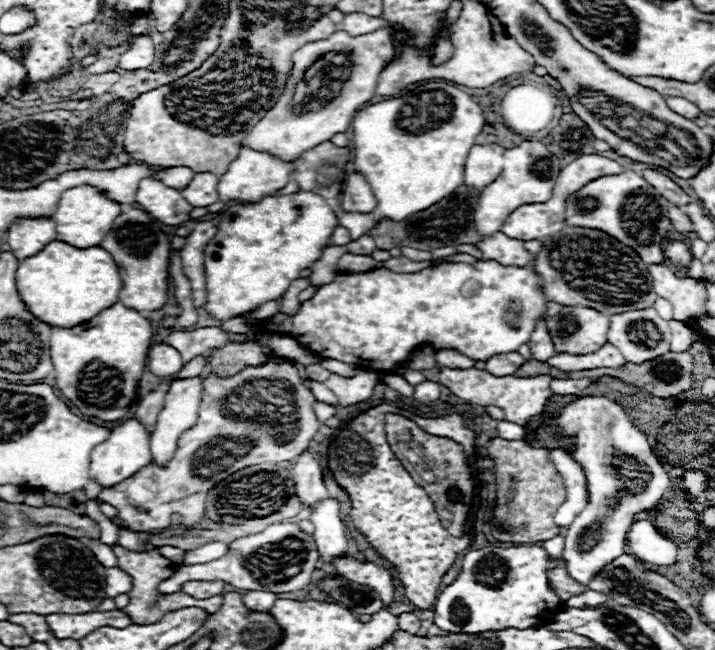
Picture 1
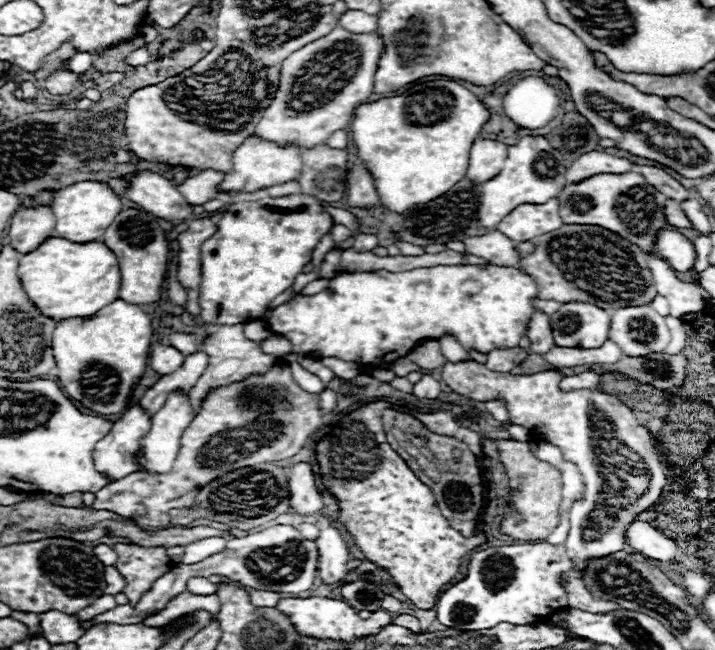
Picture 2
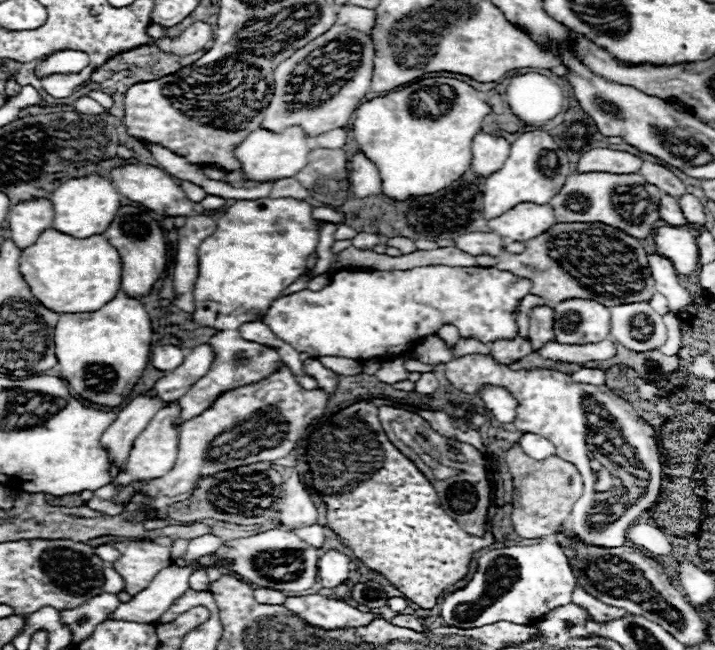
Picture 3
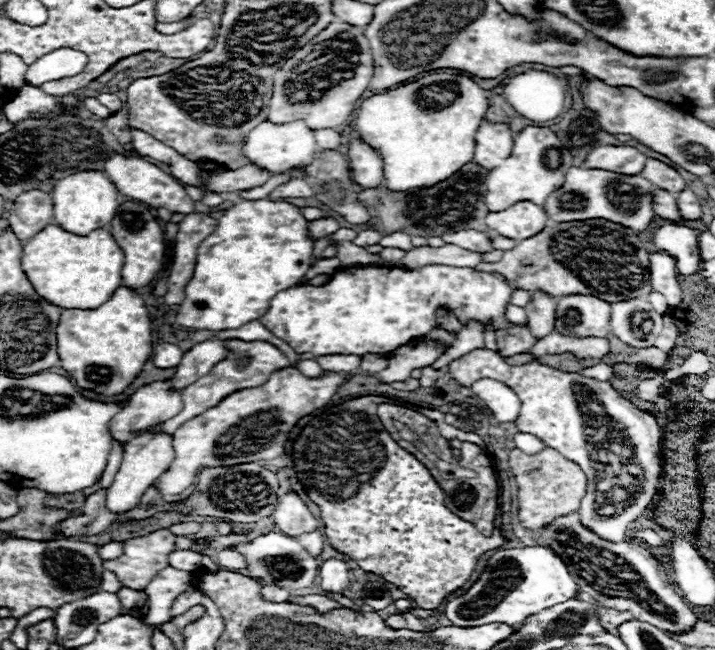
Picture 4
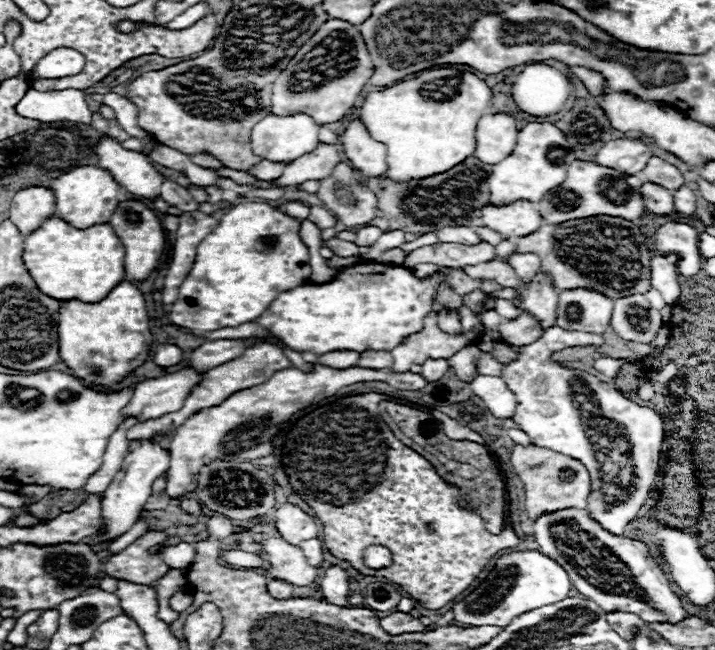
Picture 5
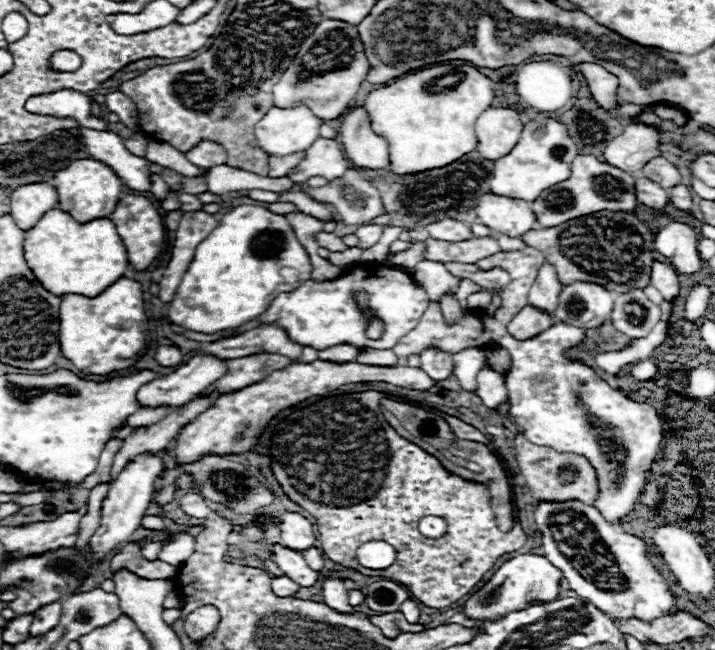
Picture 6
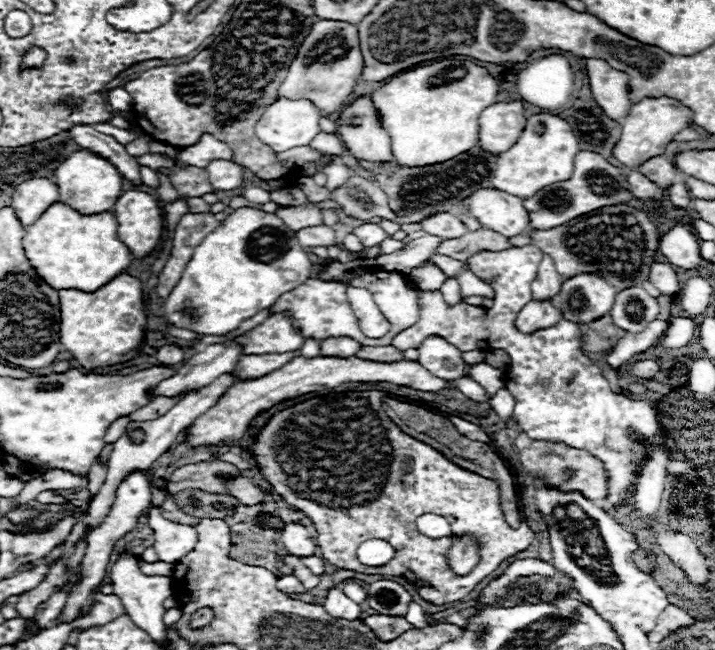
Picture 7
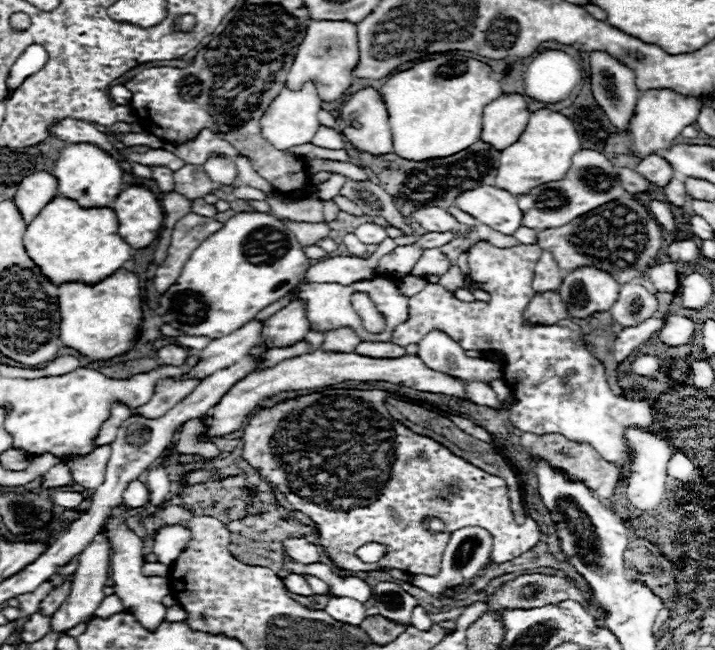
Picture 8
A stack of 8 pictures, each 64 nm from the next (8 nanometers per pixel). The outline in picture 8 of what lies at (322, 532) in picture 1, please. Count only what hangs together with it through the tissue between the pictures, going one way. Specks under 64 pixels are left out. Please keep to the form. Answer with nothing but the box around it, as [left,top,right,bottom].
[324,596,366,624]

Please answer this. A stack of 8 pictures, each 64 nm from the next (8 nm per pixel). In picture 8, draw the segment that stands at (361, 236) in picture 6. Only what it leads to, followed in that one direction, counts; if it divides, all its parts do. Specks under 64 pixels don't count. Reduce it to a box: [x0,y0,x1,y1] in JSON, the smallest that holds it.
[354,224,386,244]

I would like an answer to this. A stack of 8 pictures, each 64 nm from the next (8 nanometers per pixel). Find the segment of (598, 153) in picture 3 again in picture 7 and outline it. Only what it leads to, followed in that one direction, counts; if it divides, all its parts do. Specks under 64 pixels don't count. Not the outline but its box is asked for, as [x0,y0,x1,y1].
[612,98,692,170]

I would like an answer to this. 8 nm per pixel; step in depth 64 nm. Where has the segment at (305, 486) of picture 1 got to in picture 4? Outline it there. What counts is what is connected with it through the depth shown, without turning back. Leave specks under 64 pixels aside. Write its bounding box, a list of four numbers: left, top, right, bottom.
[272,490,318,536]

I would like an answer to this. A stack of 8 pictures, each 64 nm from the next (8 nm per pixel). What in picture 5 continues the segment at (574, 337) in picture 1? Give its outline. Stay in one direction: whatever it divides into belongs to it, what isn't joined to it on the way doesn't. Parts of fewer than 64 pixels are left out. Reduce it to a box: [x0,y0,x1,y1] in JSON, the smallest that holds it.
[556,290,614,334]

